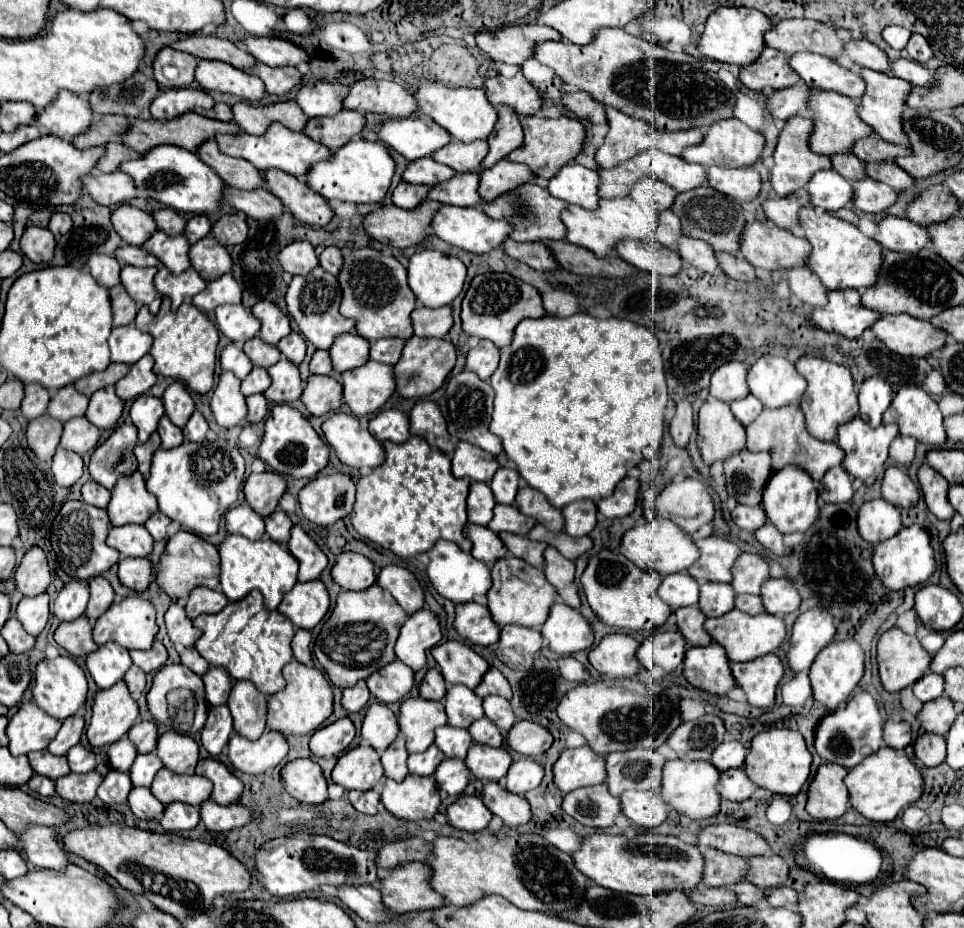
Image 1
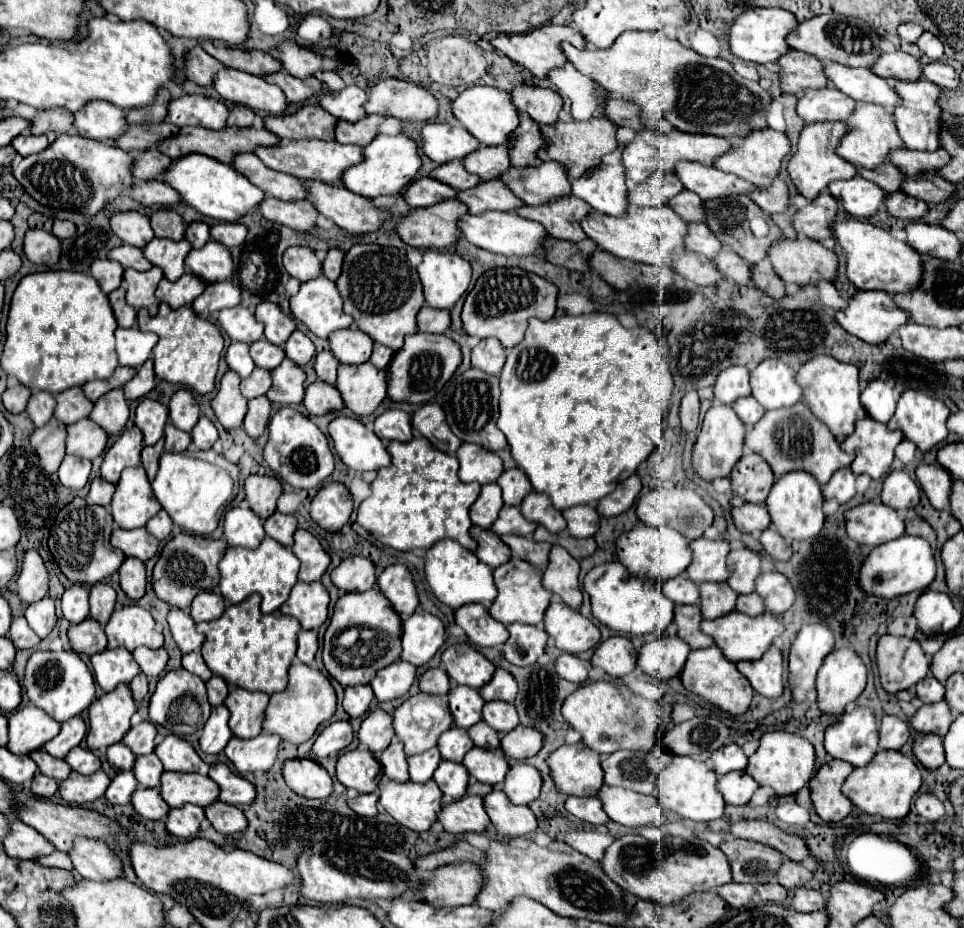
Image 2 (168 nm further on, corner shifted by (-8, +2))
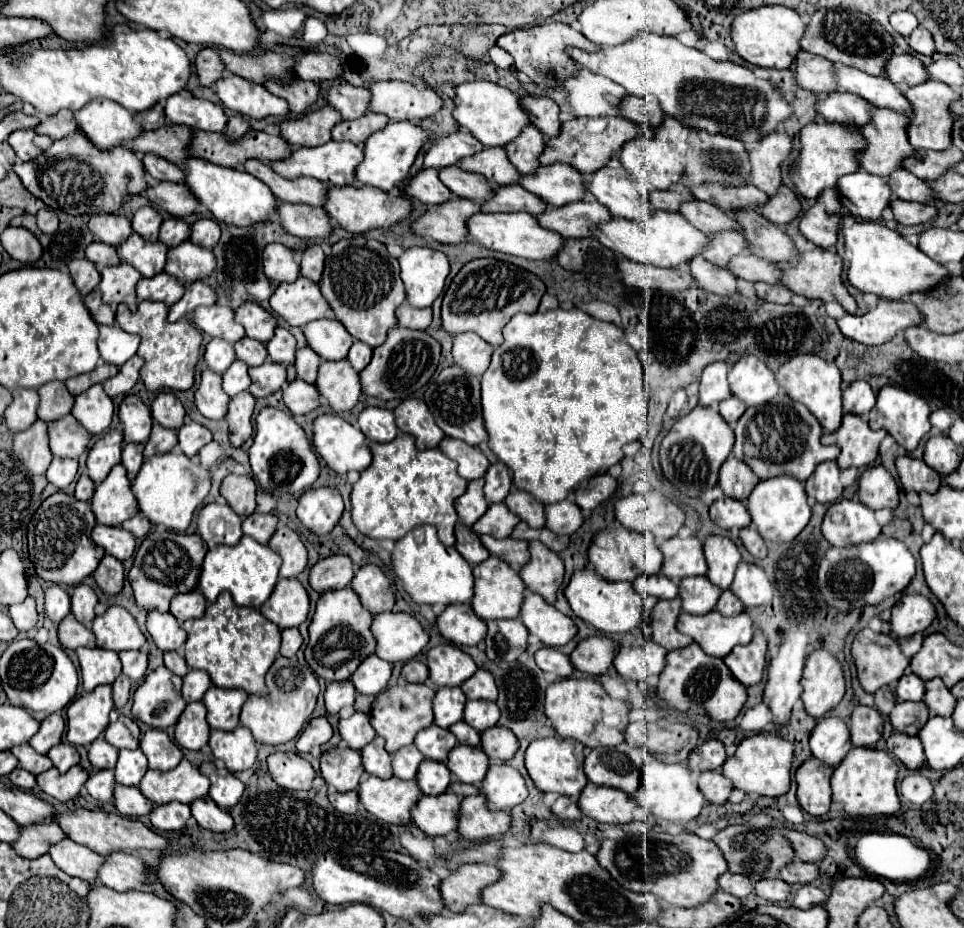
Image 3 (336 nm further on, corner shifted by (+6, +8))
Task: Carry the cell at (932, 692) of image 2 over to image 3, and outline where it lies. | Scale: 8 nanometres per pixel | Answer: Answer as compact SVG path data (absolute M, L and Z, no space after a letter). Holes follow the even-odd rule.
M907 672L899 678L895 692L897 692L899 702L903 702L903 700L919 702L925 696L925 682L919 676L915 676L913 672Z

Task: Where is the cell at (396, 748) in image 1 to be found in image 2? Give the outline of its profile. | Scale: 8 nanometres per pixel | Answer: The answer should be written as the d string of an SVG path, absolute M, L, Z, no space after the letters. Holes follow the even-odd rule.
M397 738L393 740L393 744L389 744L389 748L381 754L379 758L381 766L383 766L383 774L391 780L397 782L407 782L409 780L409 772L407 772L407 756L403 752L403 742L399 742Z

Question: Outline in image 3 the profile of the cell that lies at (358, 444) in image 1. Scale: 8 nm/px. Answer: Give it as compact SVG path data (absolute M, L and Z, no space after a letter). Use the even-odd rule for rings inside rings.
M325 414L319 416L313 422L313 448L315 452L327 462L327 466L337 472L337 474L347 474L351 470L365 470L371 464L371 452L365 444L365 436L361 430L345 422L341 416L335 414Z

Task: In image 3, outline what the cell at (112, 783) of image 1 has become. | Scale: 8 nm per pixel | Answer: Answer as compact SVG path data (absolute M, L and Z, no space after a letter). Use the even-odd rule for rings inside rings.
M97 770L85 782L85 790L95 800L101 800L101 802L113 802L113 786L115 786L113 770Z

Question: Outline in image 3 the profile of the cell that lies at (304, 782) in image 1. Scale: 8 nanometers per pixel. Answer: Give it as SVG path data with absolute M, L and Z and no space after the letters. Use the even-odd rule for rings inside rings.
M275 752L267 758L267 764L269 764L269 774L277 782L277 786L285 790L309 790L311 788L315 770L299 754Z

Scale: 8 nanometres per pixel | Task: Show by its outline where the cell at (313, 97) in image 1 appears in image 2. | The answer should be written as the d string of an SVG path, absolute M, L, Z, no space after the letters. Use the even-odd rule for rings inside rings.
M347 86L339 92L329 92L319 96L319 106L337 120L357 122L365 116L363 112L365 100L367 100L365 90L361 90L359 86Z

